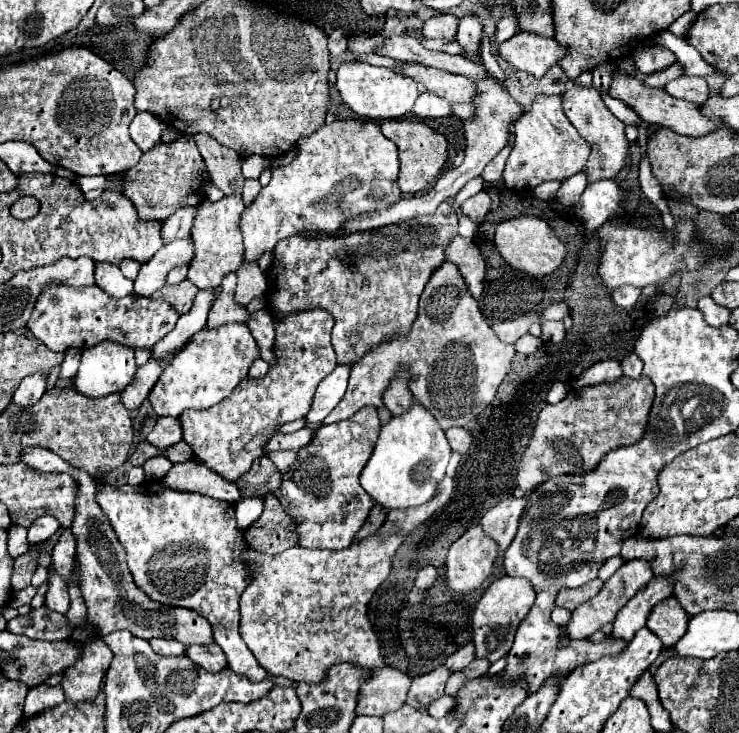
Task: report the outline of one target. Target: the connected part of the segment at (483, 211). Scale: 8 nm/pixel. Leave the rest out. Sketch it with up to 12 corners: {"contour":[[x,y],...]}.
{"contour":[[488,192],[478,195],[462,205],[460,213],[474,223],[482,223],[490,210]]}

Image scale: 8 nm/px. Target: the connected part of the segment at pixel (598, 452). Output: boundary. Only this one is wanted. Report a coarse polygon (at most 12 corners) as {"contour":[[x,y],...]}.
{"contour":[[648,377],[572,389],[538,415],[524,493],[644,437]]}

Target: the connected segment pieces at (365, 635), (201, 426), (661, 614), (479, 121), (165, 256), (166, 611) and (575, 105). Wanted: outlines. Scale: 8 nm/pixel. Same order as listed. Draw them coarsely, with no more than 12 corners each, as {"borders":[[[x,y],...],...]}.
{"borders":[[[404,533],[246,551],[240,635],[270,675],[370,671],[356,715],[404,705],[368,603]],[[324,309],[278,319],[278,363],[180,415],[194,457],[228,481],[306,417],[338,365]],[[672,597],[658,603],[646,627],[668,649],[686,633],[688,615]],[[494,77],[476,81],[476,111],[464,121],[466,157],[436,185],[346,233],[432,215],[508,145],[524,113]],[[192,239],[162,247],[140,267],[134,293],[150,297],[192,261]],[[56,453],[20,461],[78,481],[72,533],[98,637],[214,643],[204,617],[142,593],[96,503],[96,481]],[[570,85],[562,107],[590,143],[588,181],[612,179],[628,155],[624,123],[594,87]]]}

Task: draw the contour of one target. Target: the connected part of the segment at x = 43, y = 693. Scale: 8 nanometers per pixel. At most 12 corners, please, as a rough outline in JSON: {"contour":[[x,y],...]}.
{"contour":[[36,685],[26,695],[24,717],[65,701],[60,685]]}

